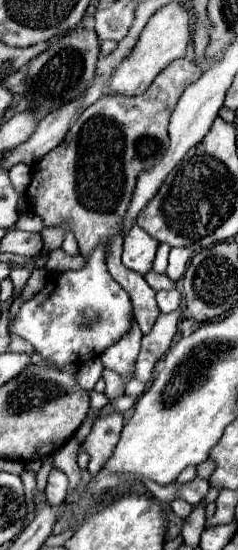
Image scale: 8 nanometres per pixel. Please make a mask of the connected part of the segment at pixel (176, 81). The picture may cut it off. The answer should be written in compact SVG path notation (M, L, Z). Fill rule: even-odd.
M179 58L163 70L147 92L139 96L101 96L89 106L71 126L67 138L51 150L33 170L31 186L27 188L27 202L31 210L43 218L45 227L67 222L73 230L81 256L89 256L95 246L105 244L105 262L109 274L127 290L135 320L143 334L149 334L159 312L155 290L145 278L121 264L123 246L123 214L135 192L137 176L163 158L169 142L169 116L187 84L193 84L203 70L185 58Z

